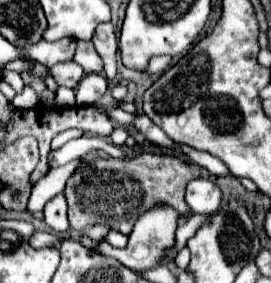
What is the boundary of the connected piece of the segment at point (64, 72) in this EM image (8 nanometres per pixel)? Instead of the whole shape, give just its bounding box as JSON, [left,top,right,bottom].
[50,62,82,88]

